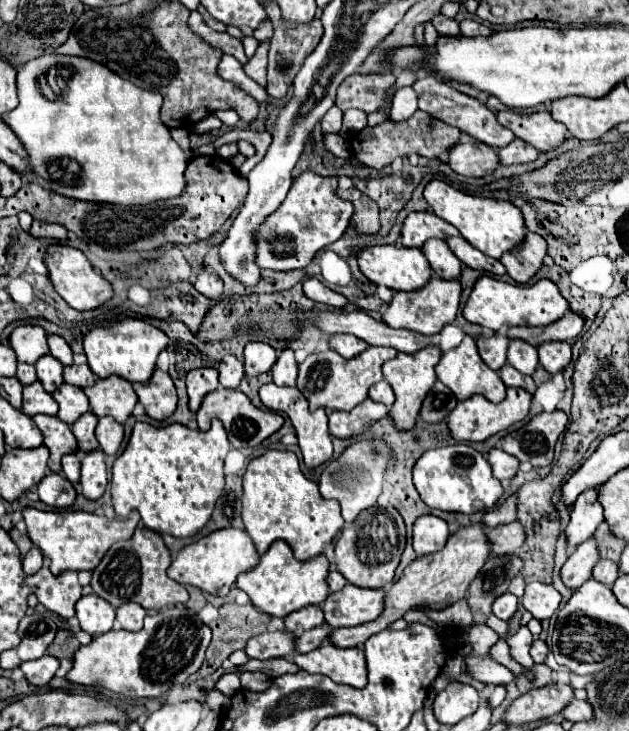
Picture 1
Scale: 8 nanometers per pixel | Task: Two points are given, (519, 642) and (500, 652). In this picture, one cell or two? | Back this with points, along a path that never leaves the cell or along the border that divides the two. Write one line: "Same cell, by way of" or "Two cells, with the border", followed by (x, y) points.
Two cells, with the border (506, 639), (507, 644), (509, 644), (509, 650), (511, 650), (511, 658), (513, 658), (515, 662), (521, 664), (521, 666), (523, 667), (523, 673)

